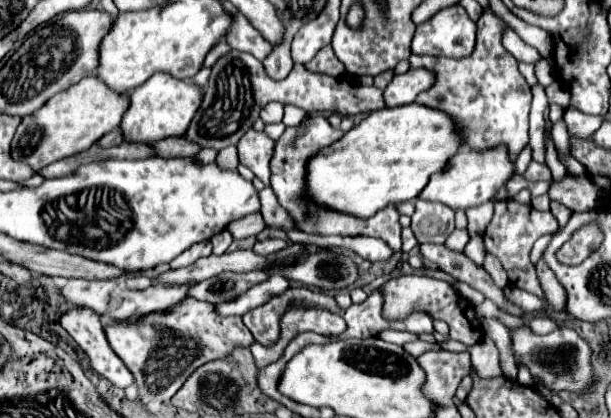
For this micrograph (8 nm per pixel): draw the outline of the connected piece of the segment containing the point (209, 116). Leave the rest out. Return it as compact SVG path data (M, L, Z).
M231 49L211 67L211 77L203 103L197 109L185 137L197 141L201 147L213 147L213 149L235 145L245 135L245 131L253 127L261 107L265 107L269 101L291 103L307 113L333 111L343 117L367 113L369 109L377 111L385 107L383 91L375 85L367 87L349 77L331 77L327 73L315 73L309 71L305 65L295 65L285 81L275 81L265 73L263 63L257 57L249 57L249 53L245 51Z

